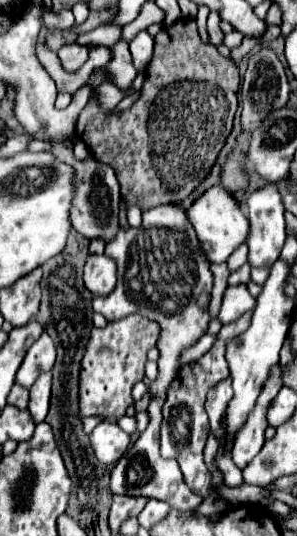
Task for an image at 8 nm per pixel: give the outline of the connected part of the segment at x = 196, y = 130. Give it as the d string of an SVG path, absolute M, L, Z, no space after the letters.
M179 19L171 27L163 27L163 31L155 37L155 55L145 71L141 97L133 103L133 107L121 115L107 115L91 99L77 119L75 133L85 141L91 153L101 159L101 163L107 163L115 169L127 209L137 205L141 211L147 211L155 205L179 203L189 197L211 173L217 155L233 129L237 89L237 67L221 57L215 47L201 41L195 19Z

